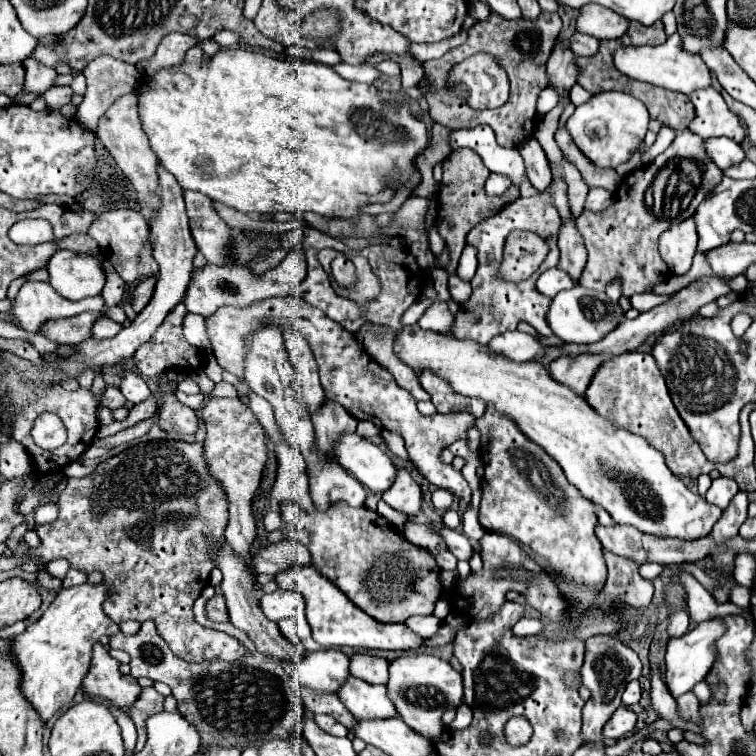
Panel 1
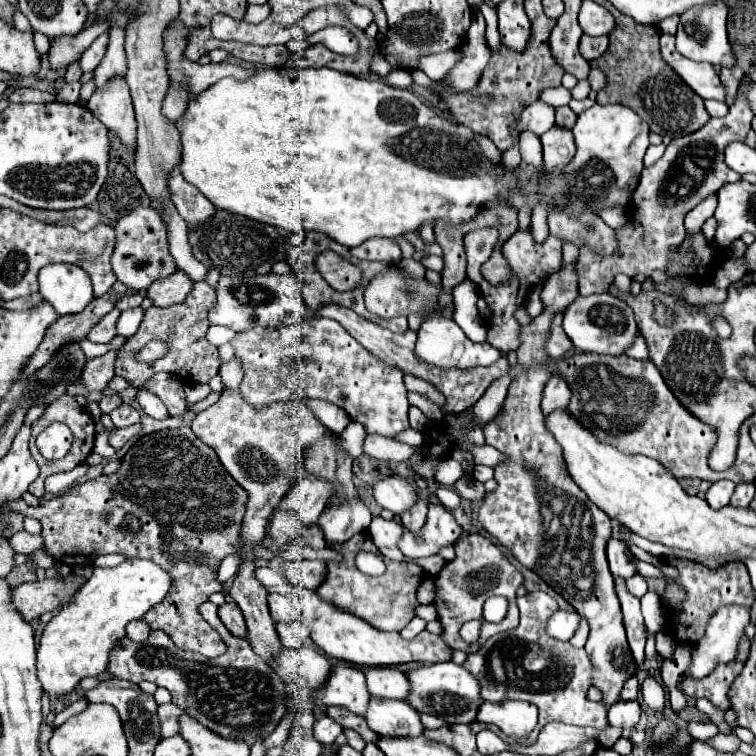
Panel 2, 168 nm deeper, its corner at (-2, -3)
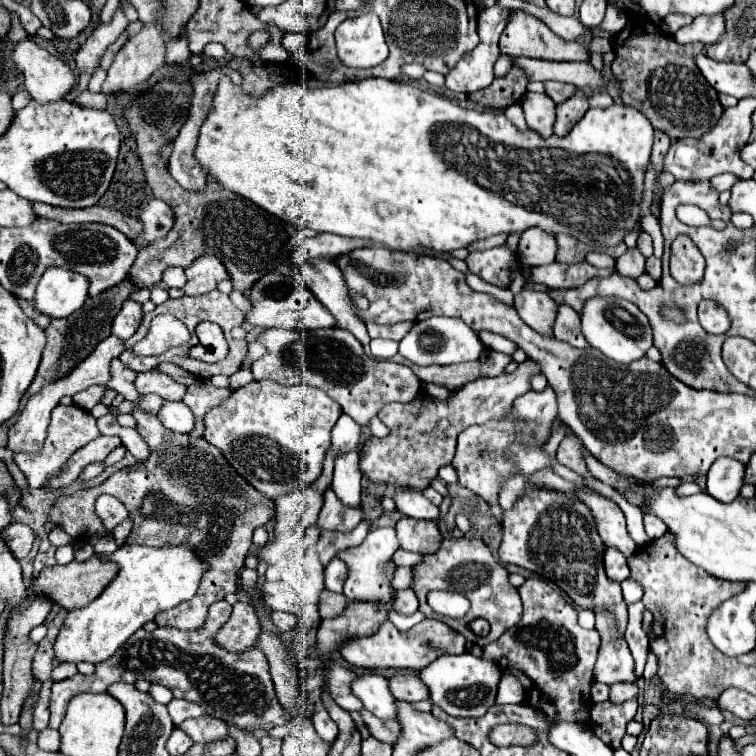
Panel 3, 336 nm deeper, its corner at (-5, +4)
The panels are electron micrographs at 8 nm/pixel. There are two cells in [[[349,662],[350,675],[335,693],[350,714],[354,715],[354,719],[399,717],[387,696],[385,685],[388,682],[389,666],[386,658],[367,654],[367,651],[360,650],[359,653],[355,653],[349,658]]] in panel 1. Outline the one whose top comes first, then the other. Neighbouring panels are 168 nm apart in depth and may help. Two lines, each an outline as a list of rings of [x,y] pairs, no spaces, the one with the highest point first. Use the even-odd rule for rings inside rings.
[[[360,650],[349,658],[349,662],[350,675],[369,684],[386,685],[388,682],[389,666],[386,658]]]
[[[349,675],[344,684],[342,684],[335,693],[346,709],[350,711],[350,714],[354,715],[354,719],[399,717],[393,703],[388,699],[385,685],[369,684],[368,682],[360,680],[360,678]]]

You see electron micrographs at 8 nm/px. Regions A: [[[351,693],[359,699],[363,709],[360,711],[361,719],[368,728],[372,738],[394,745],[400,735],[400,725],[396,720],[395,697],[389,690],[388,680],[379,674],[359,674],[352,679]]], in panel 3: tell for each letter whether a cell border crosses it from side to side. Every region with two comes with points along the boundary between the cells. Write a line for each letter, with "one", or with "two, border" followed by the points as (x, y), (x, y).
A: two, border (363, 709), (377, 717), (395, 719)

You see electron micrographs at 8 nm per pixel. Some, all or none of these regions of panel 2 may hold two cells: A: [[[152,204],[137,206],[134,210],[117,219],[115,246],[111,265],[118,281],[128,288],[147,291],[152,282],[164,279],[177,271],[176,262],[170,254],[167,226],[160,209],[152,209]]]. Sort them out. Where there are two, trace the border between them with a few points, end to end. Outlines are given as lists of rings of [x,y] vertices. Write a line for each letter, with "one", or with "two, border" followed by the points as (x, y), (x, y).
A: one

